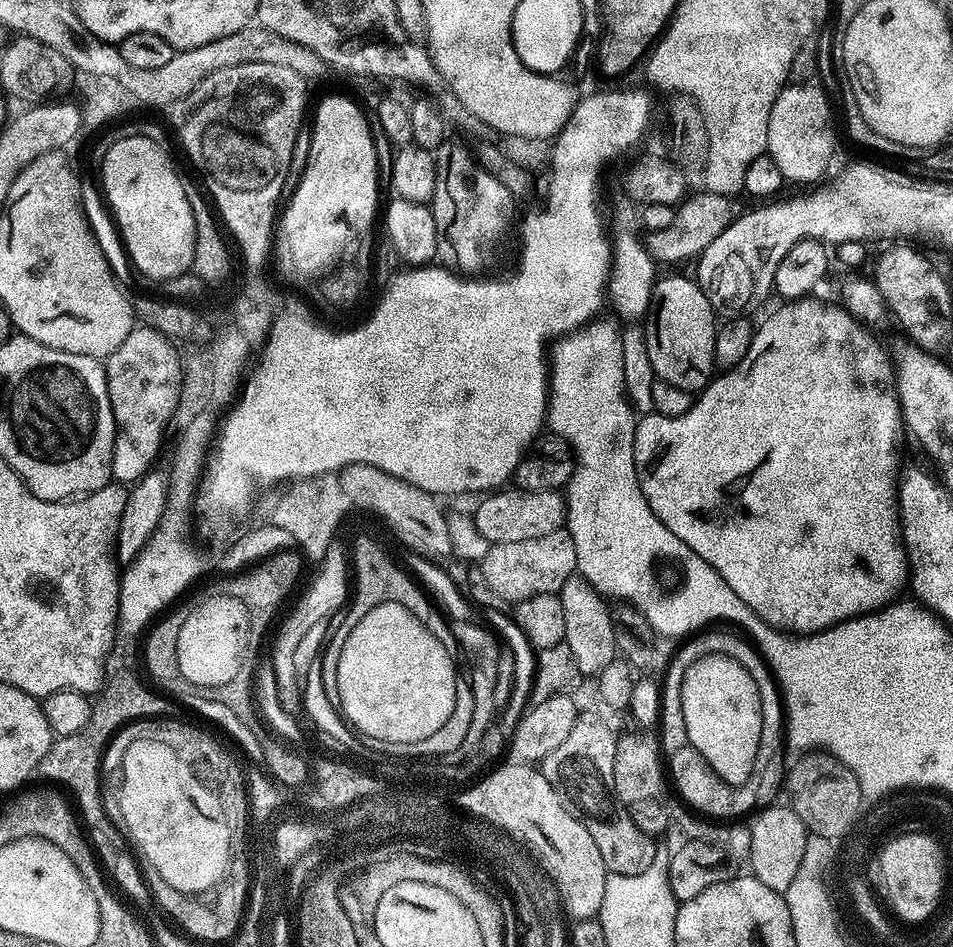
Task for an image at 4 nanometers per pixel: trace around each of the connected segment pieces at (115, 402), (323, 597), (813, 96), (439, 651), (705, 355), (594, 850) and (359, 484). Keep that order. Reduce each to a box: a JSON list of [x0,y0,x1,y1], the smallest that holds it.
[[104,326,184,486],[270,556,350,717],[767,83,836,186],[336,603,458,740],[643,276,718,394],[483,763,609,921],[342,463,453,561]]

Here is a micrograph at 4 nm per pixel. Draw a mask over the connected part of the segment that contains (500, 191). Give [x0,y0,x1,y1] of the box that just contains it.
[430,148,518,278]

